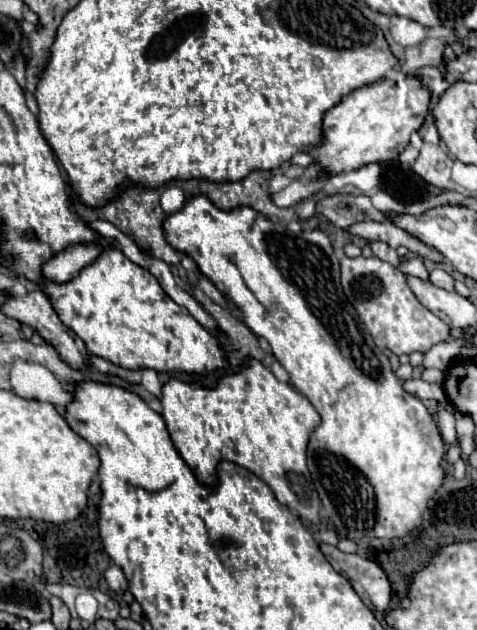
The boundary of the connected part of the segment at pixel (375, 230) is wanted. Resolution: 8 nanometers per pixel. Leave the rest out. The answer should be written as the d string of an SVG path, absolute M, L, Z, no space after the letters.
M374 220L356 222L350 228L346 228L346 232L348 234L354 234L354 236L360 236L364 240L382 240L382 242L386 242L394 250L398 246L406 246L410 252L416 252L420 256L426 256L426 258L430 258L434 262L440 262L442 260L442 256L436 250L424 246L418 238L412 238L408 232L396 228L390 222L374 222Z

